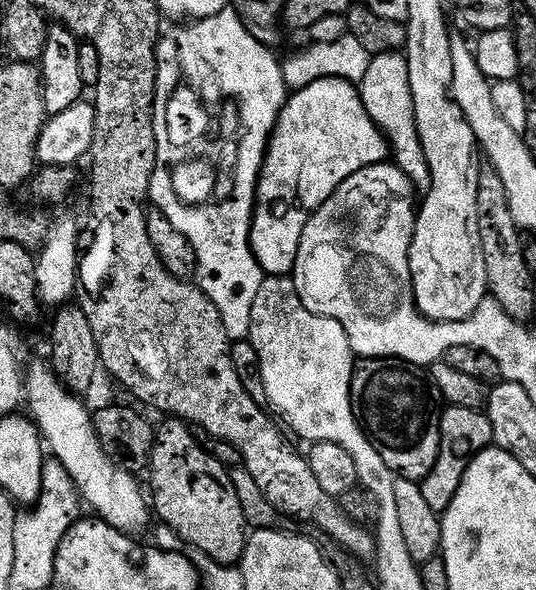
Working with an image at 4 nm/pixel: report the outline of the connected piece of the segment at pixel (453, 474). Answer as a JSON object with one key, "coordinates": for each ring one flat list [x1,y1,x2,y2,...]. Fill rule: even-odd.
{"coordinates":[[451,404,441,409,438,418,438,429,440,430,440,446,436,454,436,462,428,474,418,481,420,494,428,501,432,510,441,514,452,502,452,494,456,494,456,486,464,478,466,463,470,461,481,448,491,447,494,435,492,434,492,422,486,417,481,408,469,408,468,406,456,406]]}

